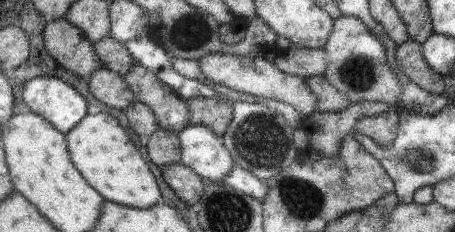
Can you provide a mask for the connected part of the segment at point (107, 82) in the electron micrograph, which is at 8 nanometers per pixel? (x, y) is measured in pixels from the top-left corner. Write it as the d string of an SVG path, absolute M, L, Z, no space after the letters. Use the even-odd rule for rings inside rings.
M106 68L96 69L89 76L88 89L94 98L112 108L124 110L132 103L132 92L123 80L123 76Z

